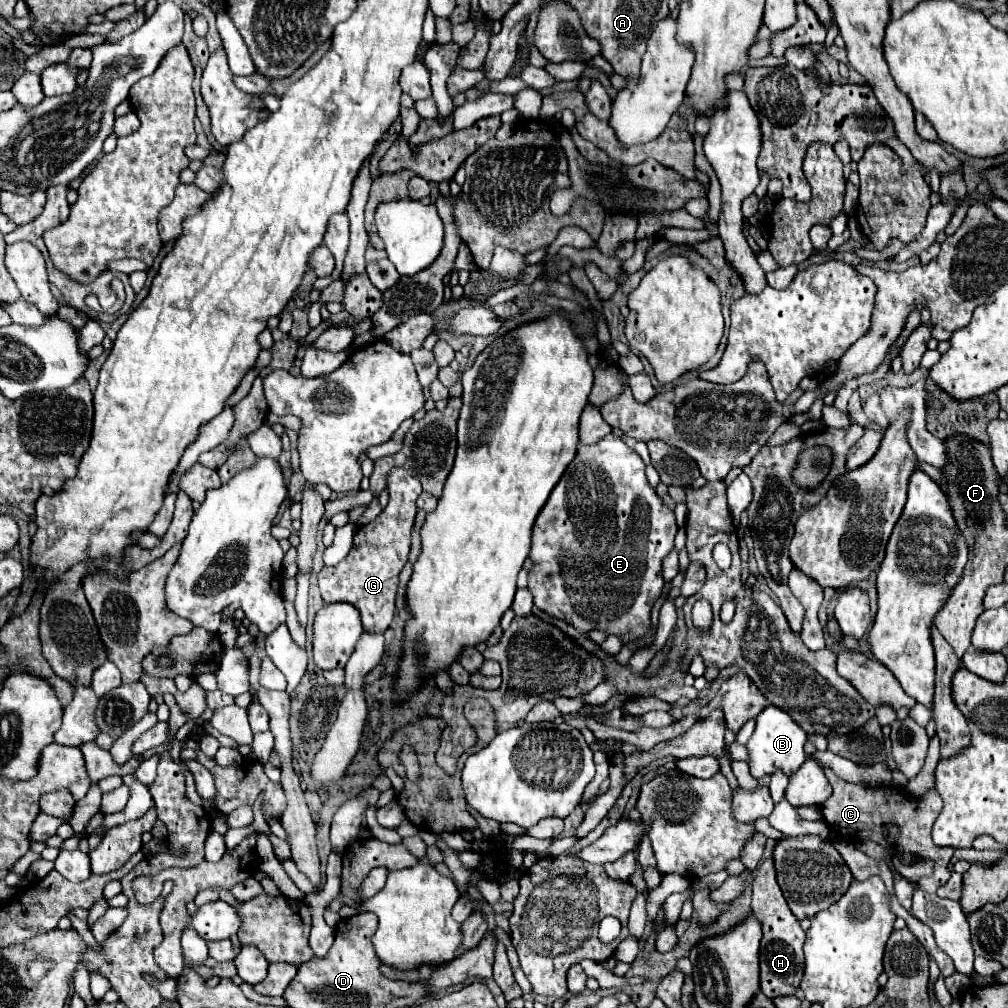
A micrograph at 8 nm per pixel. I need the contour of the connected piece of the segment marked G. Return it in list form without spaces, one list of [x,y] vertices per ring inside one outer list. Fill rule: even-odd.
[[[394,468],[388,478],[388,490],[390,500],[386,508],[372,522],[356,530],[354,546],[344,562],[336,566],[324,566],[318,574],[318,585],[324,602],[348,602],[356,606],[362,614],[364,630],[368,632],[384,632],[394,618],[398,576],[408,560],[410,530],[416,516],[416,498],[420,496],[422,486],[414,476],[404,472],[404,468]]]

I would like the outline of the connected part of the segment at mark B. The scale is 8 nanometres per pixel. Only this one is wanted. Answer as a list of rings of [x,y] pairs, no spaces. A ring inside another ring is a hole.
[[[772,706],[764,708],[764,712],[758,714],[754,734],[746,742],[750,774],[756,780],[764,776],[772,776],[776,770],[782,770],[786,776],[790,776],[806,760],[804,744],[806,744],[806,732],[786,712],[780,712],[780,708],[772,708]]]

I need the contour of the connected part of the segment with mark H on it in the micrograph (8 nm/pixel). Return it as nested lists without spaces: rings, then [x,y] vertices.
[[[762,860],[758,864],[754,884],[752,884],[752,912],[762,924],[762,948],[760,948],[760,988],[768,998],[794,994],[804,976],[804,956],[802,944],[806,940],[806,932],[800,928],[796,916],[792,916],[782,890],[776,882],[774,860]]]

